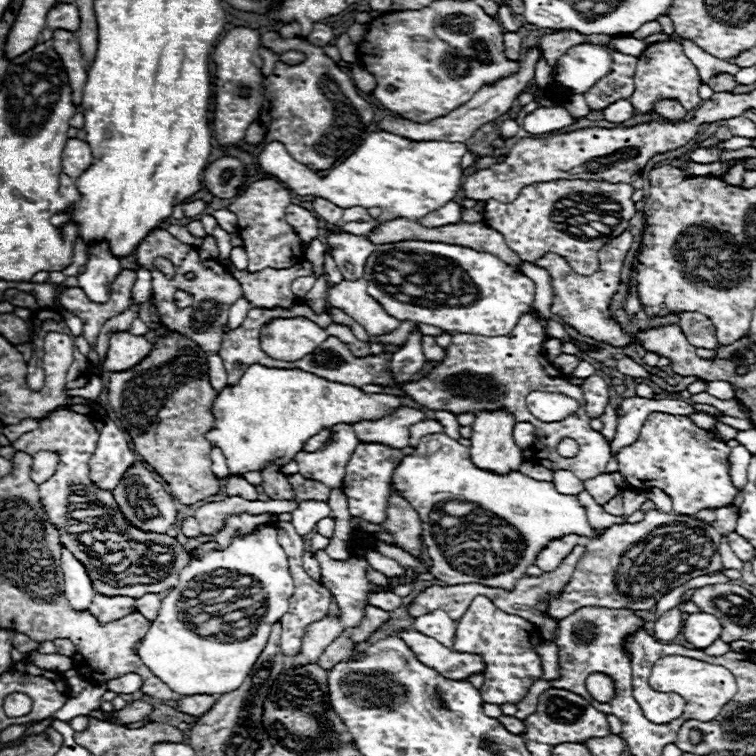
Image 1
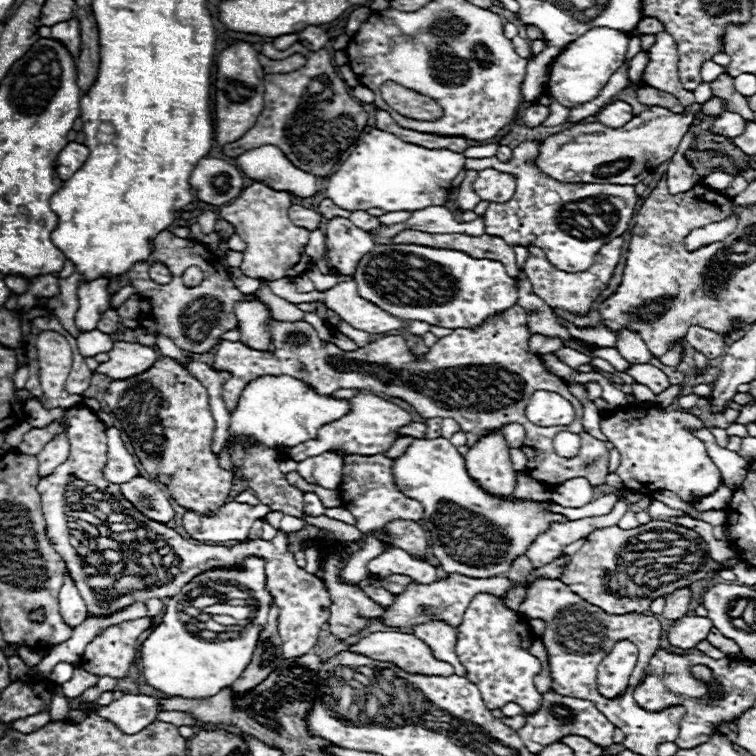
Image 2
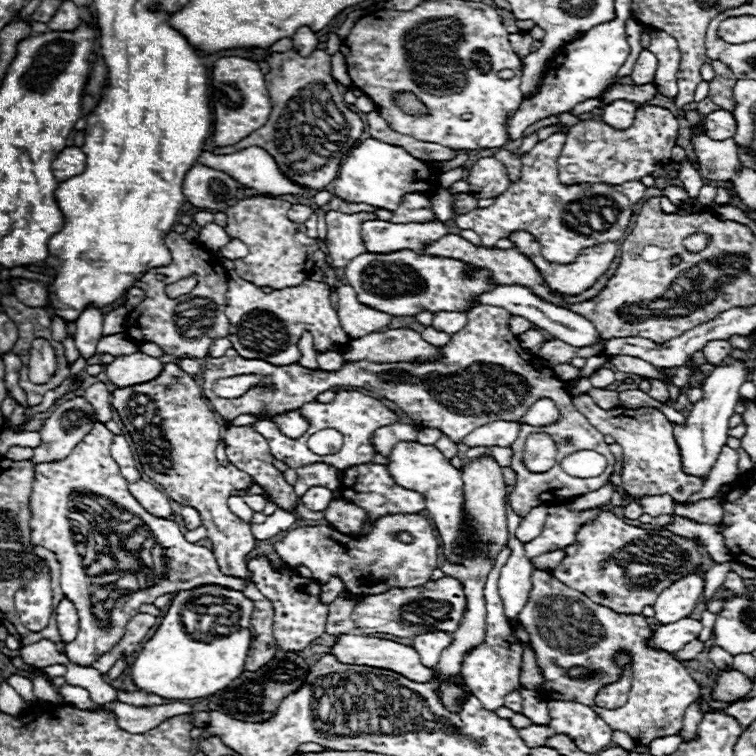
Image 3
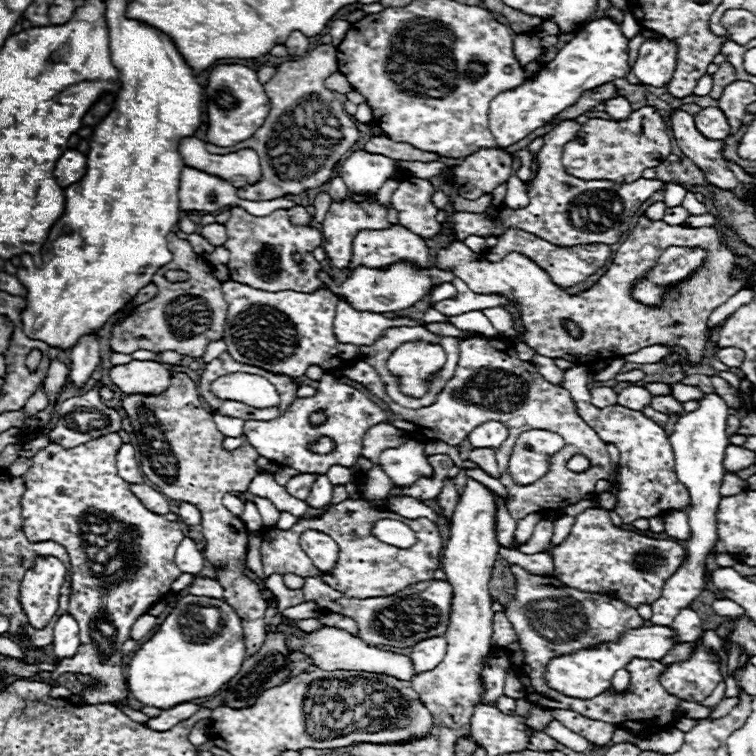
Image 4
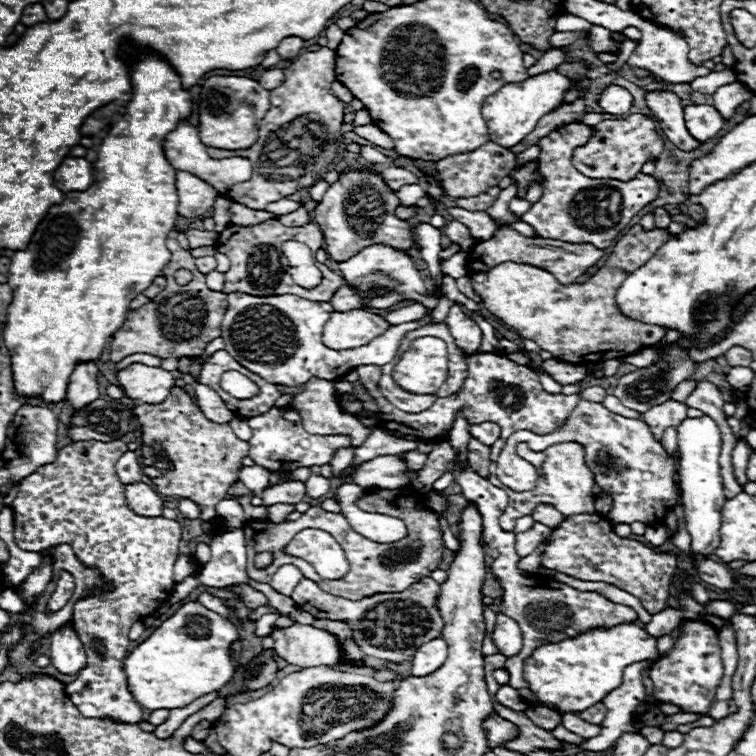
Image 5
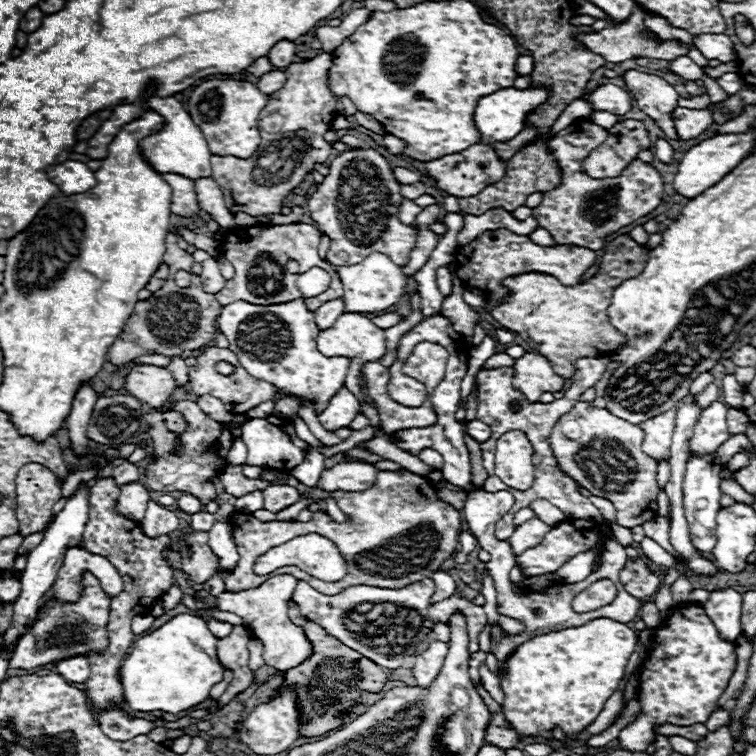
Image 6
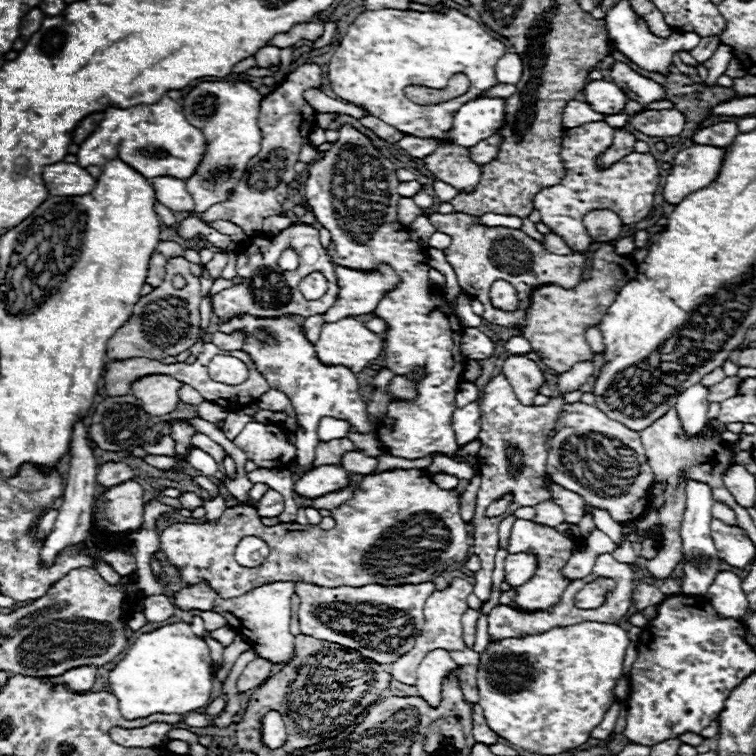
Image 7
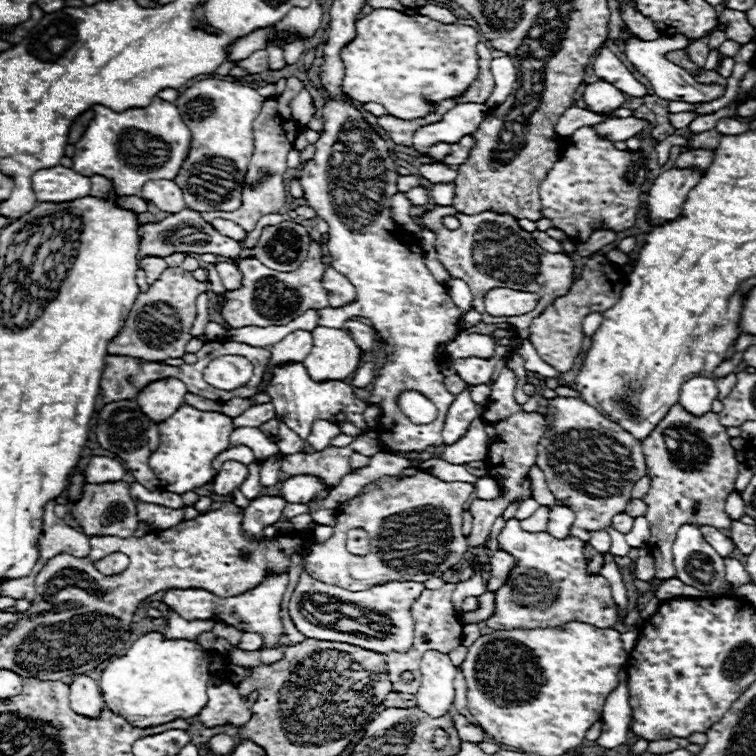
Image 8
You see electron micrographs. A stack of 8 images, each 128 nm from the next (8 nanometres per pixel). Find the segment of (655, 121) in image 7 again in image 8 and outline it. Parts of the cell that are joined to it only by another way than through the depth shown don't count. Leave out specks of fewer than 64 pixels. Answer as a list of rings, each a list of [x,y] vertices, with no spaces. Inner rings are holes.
[[[618,118],[618,120],[606,120],[602,124],[596,124],[596,130],[606,136],[608,140],[616,142],[616,140],[628,140],[632,136],[636,136],[638,132],[642,132],[648,126],[646,120],[642,118]]]

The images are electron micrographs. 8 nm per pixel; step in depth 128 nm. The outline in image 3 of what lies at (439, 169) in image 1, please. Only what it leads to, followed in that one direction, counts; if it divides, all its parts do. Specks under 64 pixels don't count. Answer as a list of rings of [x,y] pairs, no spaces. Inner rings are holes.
[[[368,138],[360,142],[342,162],[340,172],[334,180],[334,196],[350,204],[368,204],[392,212],[402,204],[402,198],[406,194],[420,192],[430,196],[432,184],[438,176],[440,170],[434,166],[434,162],[422,162],[398,146],[390,146]],[[244,148],[240,152],[226,154],[226,156],[204,152],[198,158],[198,162],[212,166],[216,170],[224,170],[226,174],[236,178],[240,184],[262,194],[282,196],[282,194],[310,192],[306,186],[298,186],[290,182],[290,178],[286,178],[282,170],[278,170],[278,164],[274,162],[274,158],[270,158],[270,154],[266,154],[266,150],[262,148]]]

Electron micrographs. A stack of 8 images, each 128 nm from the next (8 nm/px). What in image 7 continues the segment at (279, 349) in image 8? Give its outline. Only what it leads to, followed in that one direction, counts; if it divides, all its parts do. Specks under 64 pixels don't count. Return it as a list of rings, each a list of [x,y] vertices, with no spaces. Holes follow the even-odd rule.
[[[314,314],[314,316],[306,318],[306,322],[304,322],[304,330],[306,332],[304,334],[308,336],[310,342],[316,342],[318,340],[318,334],[320,334],[322,326],[324,326],[324,314]]]

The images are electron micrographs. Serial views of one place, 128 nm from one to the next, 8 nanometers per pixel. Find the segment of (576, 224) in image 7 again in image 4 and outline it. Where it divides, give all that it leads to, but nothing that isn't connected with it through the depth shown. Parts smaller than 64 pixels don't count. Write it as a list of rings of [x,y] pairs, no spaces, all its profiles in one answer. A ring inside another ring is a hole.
[[[564,120],[556,124],[546,136],[544,136],[544,146],[538,150],[538,172],[532,180],[526,182],[526,192],[528,192],[528,206],[512,210],[508,206],[498,208],[498,218],[492,220],[486,212],[454,212],[452,214],[452,228],[458,240],[466,240],[470,234],[476,236],[502,236],[504,230],[508,228],[520,228],[530,234],[536,234],[538,238],[560,246],[560,248],[570,248],[570,246],[580,246],[580,244],[614,244],[622,236],[622,232],[628,230],[630,218],[638,212],[640,204],[648,200],[654,192],[665,191],[665,204],[667,207],[681,205],[687,190],[680,184],[664,183],[660,180],[644,180],[638,178],[630,184],[616,184],[610,180],[578,180],[570,174],[566,174],[562,166],[562,150],[564,144],[574,138],[574,134],[580,130],[580,124],[574,120]],[[572,210],[572,212],[570,212]],[[626,210],[626,214],[624,214]],[[570,214],[578,220],[580,228],[572,224]],[[586,228],[602,228],[600,232],[592,232]]]

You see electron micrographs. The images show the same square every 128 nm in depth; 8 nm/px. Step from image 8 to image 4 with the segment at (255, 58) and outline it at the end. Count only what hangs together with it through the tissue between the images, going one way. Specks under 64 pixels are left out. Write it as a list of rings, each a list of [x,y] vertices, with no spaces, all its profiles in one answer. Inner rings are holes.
[[[294,32],[294,34],[290,34],[290,38],[284,44],[286,44],[290,56],[302,56],[310,48],[310,38],[306,38],[302,32]]]

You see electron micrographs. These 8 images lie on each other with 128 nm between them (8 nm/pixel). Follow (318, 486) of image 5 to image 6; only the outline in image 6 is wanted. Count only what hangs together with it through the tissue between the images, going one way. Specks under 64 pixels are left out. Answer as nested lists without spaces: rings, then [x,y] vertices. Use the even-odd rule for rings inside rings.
[[[312,448],[310,454],[308,454],[308,458],[300,466],[296,466],[294,470],[290,470],[290,474],[296,476],[302,484],[306,484],[310,488],[316,488],[322,470],[324,470],[324,456],[316,456],[316,450]]]

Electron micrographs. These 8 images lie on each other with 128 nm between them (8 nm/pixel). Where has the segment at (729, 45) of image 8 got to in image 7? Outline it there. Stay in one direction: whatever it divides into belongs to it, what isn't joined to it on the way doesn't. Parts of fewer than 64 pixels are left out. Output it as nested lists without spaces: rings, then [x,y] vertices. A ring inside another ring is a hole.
[[[722,44],[722,46],[712,54],[712,58],[704,62],[704,66],[708,68],[708,78],[706,78],[704,84],[706,84],[706,86],[716,86],[716,78],[726,72],[726,66],[728,66],[728,62],[730,62],[732,58],[734,58],[734,50],[732,50],[730,46]]]

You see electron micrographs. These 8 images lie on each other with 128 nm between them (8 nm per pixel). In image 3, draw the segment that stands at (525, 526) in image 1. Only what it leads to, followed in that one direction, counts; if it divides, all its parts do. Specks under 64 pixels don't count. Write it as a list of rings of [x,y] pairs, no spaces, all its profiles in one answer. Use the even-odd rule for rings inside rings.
[[[400,442],[398,446],[392,448],[390,452],[390,462],[388,462],[388,472],[398,482],[398,486],[406,490],[416,490],[426,498],[426,510],[430,514],[432,524],[436,526],[440,540],[442,540],[442,550],[444,558],[454,564],[462,564],[462,556],[454,552],[456,540],[464,540],[464,550],[470,550],[470,540],[462,534],[462,524],[464,524],[464,486],[462,486],[462,470],[454,468],[452,462],[432,444],[418,444],[418,442]]]

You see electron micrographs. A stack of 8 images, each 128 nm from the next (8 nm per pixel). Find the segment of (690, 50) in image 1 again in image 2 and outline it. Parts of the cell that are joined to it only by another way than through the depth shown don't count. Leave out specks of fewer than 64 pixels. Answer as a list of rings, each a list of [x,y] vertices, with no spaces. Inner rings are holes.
[[[704,62],[702,64],[702,80],[704,82],[712,82],[712,80],[716,80],[720,74],[724,74],[728,68],[726,66],[720,66],[720,64],[716,64],[716,62]]]

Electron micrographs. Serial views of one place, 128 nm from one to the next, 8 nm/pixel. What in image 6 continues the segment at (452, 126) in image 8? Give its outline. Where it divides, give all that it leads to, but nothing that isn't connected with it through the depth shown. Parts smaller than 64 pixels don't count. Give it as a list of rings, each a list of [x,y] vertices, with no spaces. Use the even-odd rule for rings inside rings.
[[[514,86],[506,88],[506,90],[498,90],[482,100],[478,100],[478,108],[474,112],[474,122],[482,134],[482,142],[484,144],[492,144],[492,142],[508,142],[514,136],[518,136],[524,130],[526,124],[526,116],[530,112],[534,112],[540,104],[544,104],[548,100],[548,90],[546,88],[526,88],[526,90],[518,90]],[[386,134],[386,136],[384,136],[384,148],[386,148],[390,154],[402,154],[404,142],[402,142],[400,138],[394,138],[392,134]]]

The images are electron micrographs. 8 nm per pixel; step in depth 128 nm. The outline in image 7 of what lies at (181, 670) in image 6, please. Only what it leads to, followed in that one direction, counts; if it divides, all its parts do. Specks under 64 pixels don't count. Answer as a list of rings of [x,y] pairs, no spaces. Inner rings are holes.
[[[174,622],[164,628],[158,628],[154,632],[146,632],[140,638],[134,640],[134,644],[128,648],[124,660],[118,662],[118,666],[108,676],[112,694],[118,698],[118,706],[124,718],[144,718],[156,712],[162,714],[188,714],[192,710],[198,710],[208,704],[212,684],[214,684],[214,672],[212,672],[212,658],[208,644],[198,638],[188,622]]]

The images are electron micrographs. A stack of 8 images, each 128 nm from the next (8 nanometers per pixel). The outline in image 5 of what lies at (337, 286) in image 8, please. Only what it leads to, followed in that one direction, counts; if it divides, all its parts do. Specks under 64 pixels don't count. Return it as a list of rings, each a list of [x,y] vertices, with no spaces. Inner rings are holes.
[[[374,244],[374,246],[362,248],[354,258],[340,264],[340,274],[344,276],[344,280],[350,286],[356,286],[360,290],[366,290],[372,282],[382,284],[382,286],[394,286],[394,290],[396,290],[394,294],[376,296],[376,298],[368,300],[370,308],[388,308],[388,306],[396,304],[396,302],[404,300],[404,298],[412,298],[412,300],[424,304],[430,310],[434,310],[438,306],[438,298],[428,296],[428,288],[424,286],[424,280],[420,278],[420,272],[416,270],[410,254],[404,252],[404,250],[394,250],[392,246],[386,246],[386,244]]]

